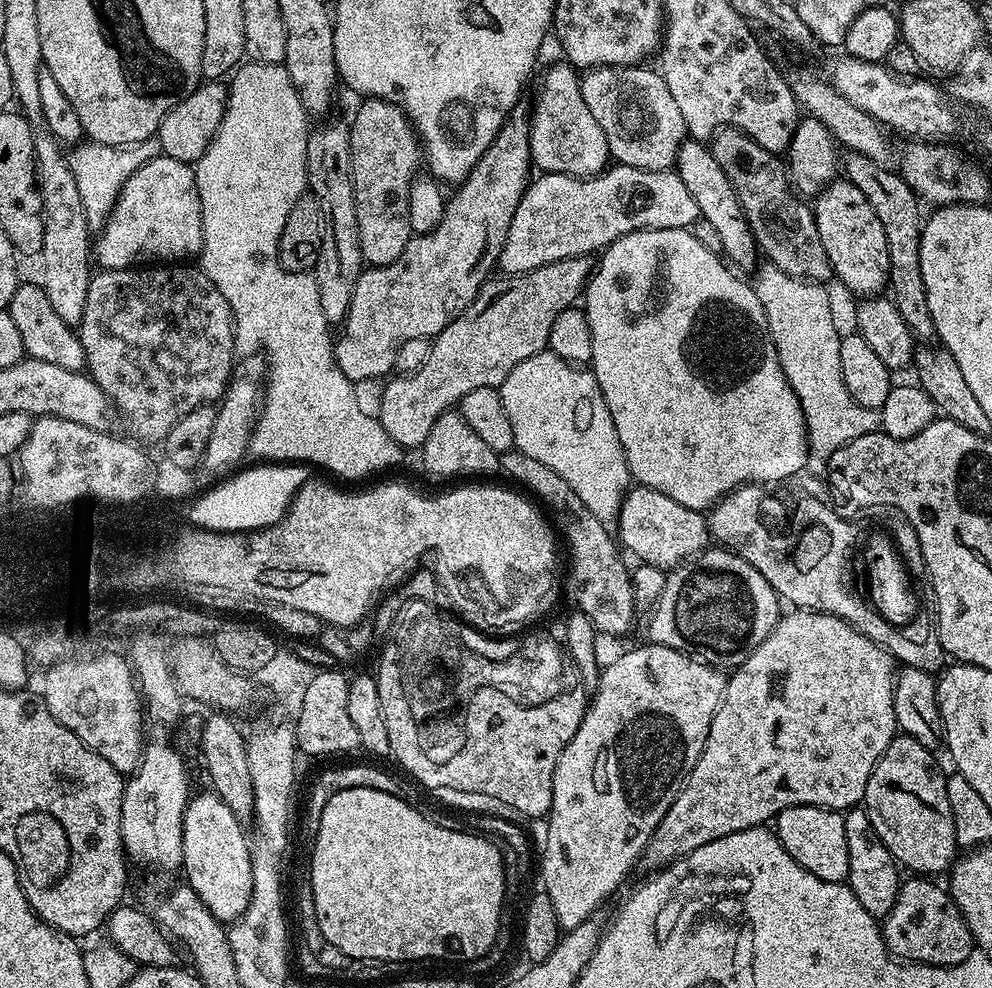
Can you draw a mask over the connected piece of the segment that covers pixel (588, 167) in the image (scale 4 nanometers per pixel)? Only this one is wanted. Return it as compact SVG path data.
M567 62L552 64L540 80L540 93L536 108L531 113L530 150L533 165L540 172L561 172L571 176L596 176L609 167L608 143L602 126L582 98L580 76L577 69Z

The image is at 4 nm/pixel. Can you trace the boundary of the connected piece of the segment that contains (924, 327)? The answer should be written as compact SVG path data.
M849 151L842 160L843 175L862 194L866 194L866 202L874 206L874 214L882 221L882 230L886 230L886 250L890 254L890 270L888 283L891 299L896 301L898 314L906 322L906 326L920 342L928 342L936 336L936 327L930 314L930 306L926 302L926 286L922 282L922 266L920 265L920 229L922 201L911 186L905 182L899 171L891 167L883 168L878 162L872 162L858 152Z

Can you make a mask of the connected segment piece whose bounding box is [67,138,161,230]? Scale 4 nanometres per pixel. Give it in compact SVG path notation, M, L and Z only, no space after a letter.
M156 138L143 140L137 144L120 144L116 148L109 144L81 142L67 153L68 165L74 174L74 182L78 182L78 190L82 194L82 206L86 210L89 229L103 228L130 174L134 174L134 170L138 170L143 164L159 155L161 155L160 141Z

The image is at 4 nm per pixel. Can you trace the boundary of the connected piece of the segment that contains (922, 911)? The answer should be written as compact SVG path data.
M908 878L898 890L898 898L888 916L883 917L884 944L893 957L914 964L931 964L938 968L951 968L960 964L974 951L974 941L958 906L952 900L947 887L935 884L932 878Z

